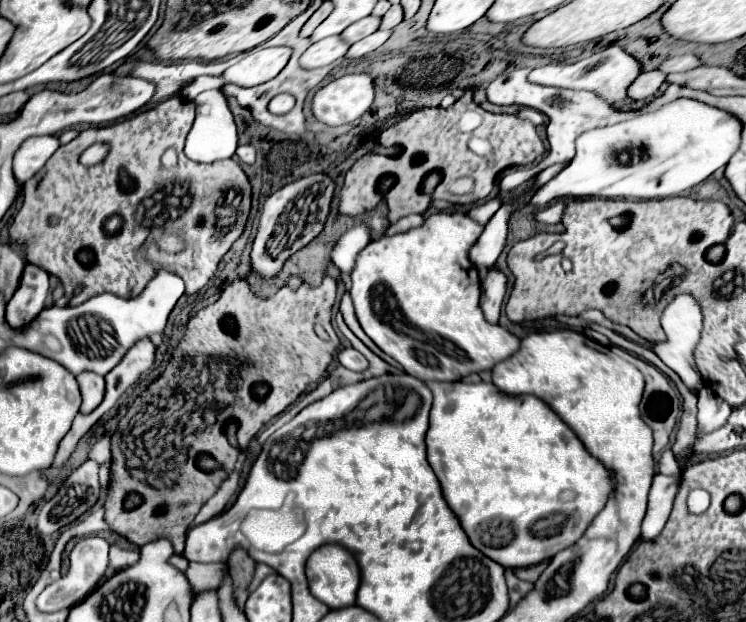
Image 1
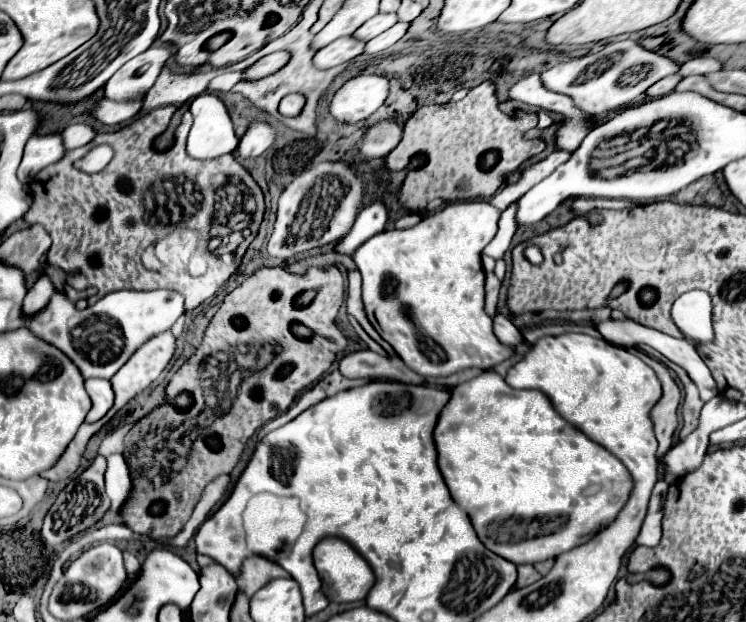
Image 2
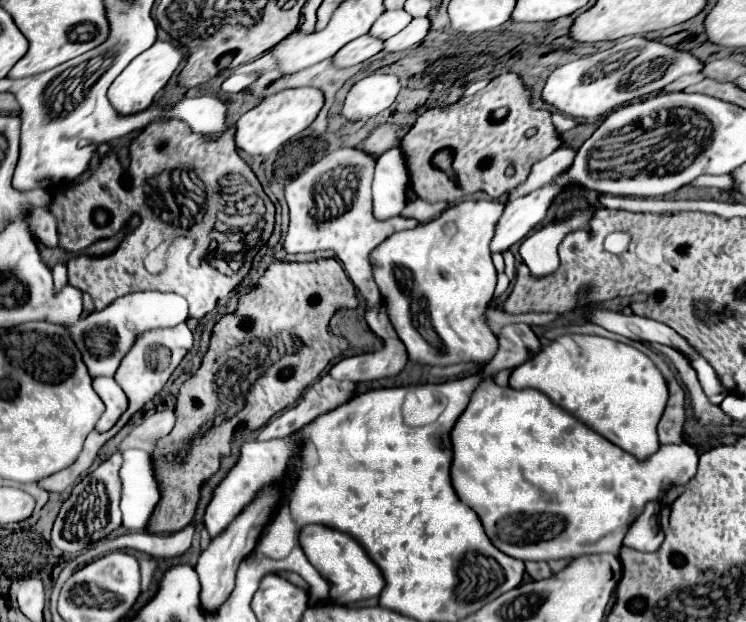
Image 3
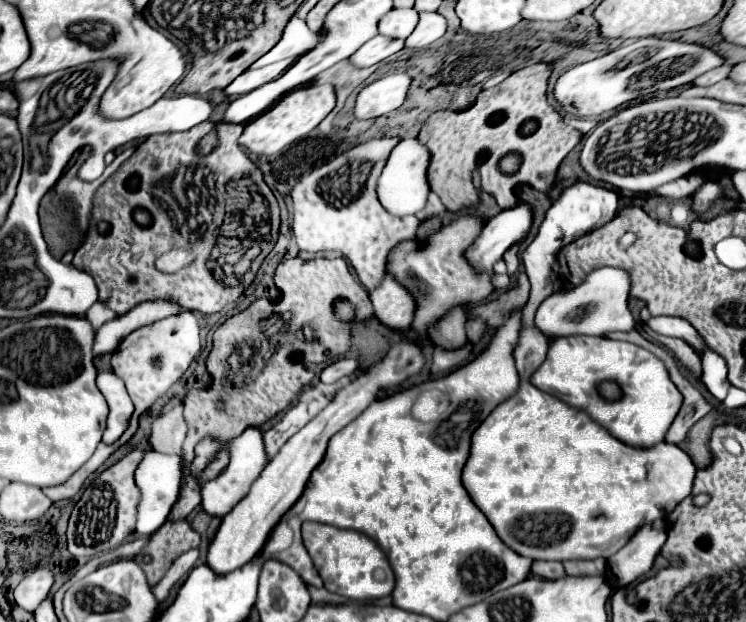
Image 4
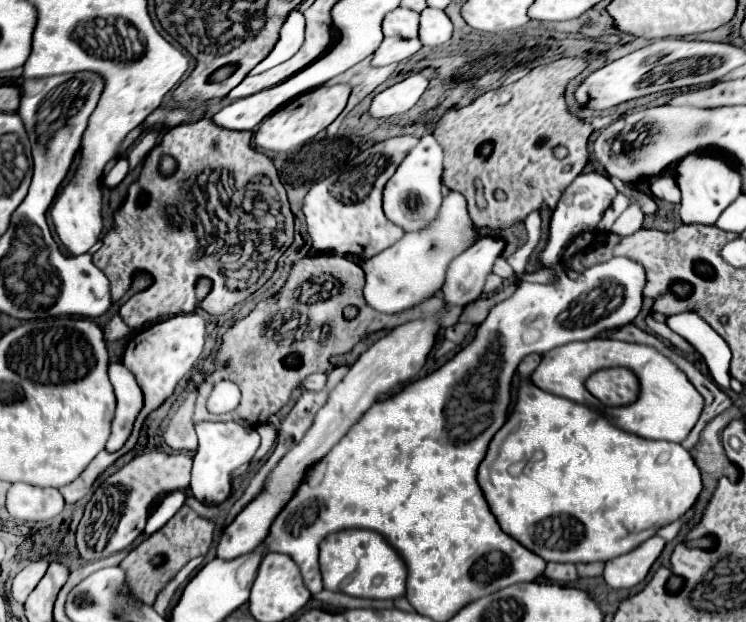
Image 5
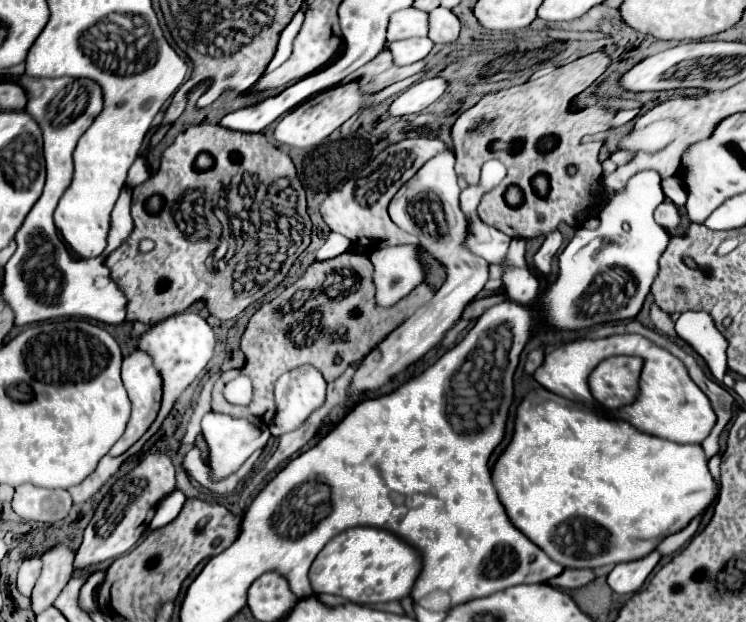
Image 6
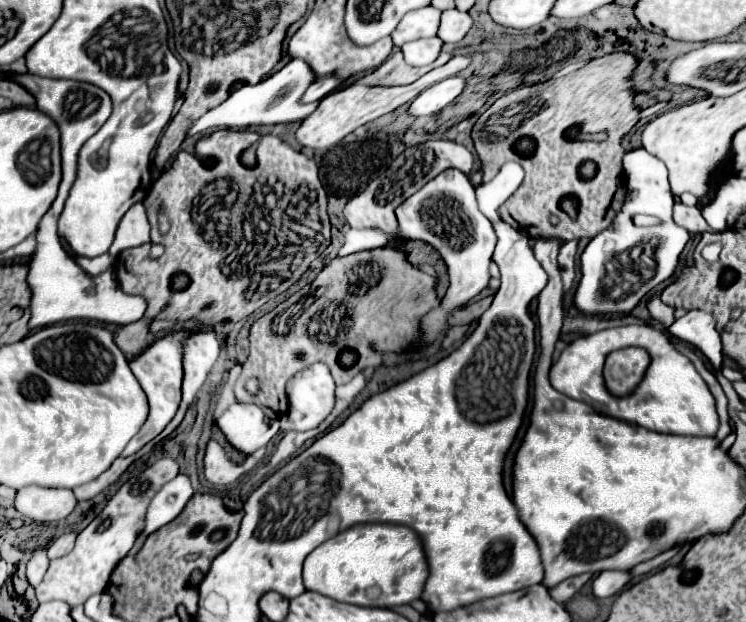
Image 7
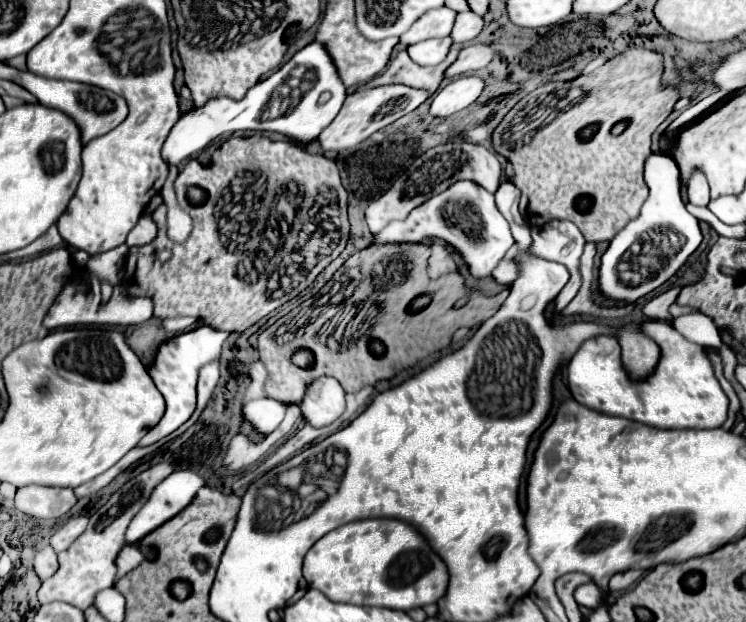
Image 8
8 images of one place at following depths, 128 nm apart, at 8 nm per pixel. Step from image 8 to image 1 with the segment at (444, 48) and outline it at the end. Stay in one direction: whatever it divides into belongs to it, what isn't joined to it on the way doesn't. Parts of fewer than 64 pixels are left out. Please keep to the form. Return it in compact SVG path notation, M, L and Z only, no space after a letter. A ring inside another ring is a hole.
M330 36L330 38L324 38L316 44L312 44L300 58L300 66L306 68L306 70L312 70L312 68L322 68L322 66L328 66L340 58L346 56L350 44L346 44L340 36Z

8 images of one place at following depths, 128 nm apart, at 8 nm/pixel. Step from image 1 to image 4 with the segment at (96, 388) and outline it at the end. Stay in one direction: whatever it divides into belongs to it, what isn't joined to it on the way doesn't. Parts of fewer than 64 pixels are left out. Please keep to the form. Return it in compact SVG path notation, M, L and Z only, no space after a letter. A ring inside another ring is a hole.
M100 372L98 380L96 380L100 392L106 396L106 402L110 406L110 414L108 414L108 426L104 430L104 444L114 444L118 442L118 438L124 434L124 430L128 428L128 420L132 416L132 400L122 384L122 380L112 372Z

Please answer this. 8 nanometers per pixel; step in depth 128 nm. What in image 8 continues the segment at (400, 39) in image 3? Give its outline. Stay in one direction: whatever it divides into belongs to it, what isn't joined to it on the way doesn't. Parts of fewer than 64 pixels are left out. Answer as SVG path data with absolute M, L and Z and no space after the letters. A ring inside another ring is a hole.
M460 12L450 36L454 42L466 44L466 42L472 42L482 30L484 30L482 16L474 14L474 12Z

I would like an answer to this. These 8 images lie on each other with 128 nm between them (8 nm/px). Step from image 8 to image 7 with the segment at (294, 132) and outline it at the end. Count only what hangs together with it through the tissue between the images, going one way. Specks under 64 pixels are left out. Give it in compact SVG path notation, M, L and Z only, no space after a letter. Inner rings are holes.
M292 60L282 70L272 74L270 78L254 84L254 86L242 86L240 90L232 92L232 96L222 102L220 106L206 112L202 118L194 122L194 138L200 138L202 134L218 128L250 128L250 126L266 126L266 124L290 124L298 120L306 120L310 112L318 110L320 102L306 104L302 102L304 92L310 84L314 84L314 70L308 66L306 60Z

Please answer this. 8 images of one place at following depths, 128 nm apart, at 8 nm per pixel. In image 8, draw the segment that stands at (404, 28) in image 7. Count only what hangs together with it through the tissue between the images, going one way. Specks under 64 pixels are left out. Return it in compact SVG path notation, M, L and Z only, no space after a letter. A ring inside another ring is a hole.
M434 8L430 12L426 12L408 32L404 32L400 36L400 42L410 46L428 38L442 38L442 36L450 36L450 28L454 28L454 20L456 20L458 12L450 10L450 8Z

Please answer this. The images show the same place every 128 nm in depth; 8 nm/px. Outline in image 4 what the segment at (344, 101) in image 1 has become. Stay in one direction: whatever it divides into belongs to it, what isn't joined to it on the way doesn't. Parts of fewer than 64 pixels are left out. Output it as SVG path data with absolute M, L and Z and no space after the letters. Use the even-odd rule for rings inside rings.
M406 72L386 74L384 78L366 86L356 100L356 118L378 118L398 110L410 90L410 76Z

